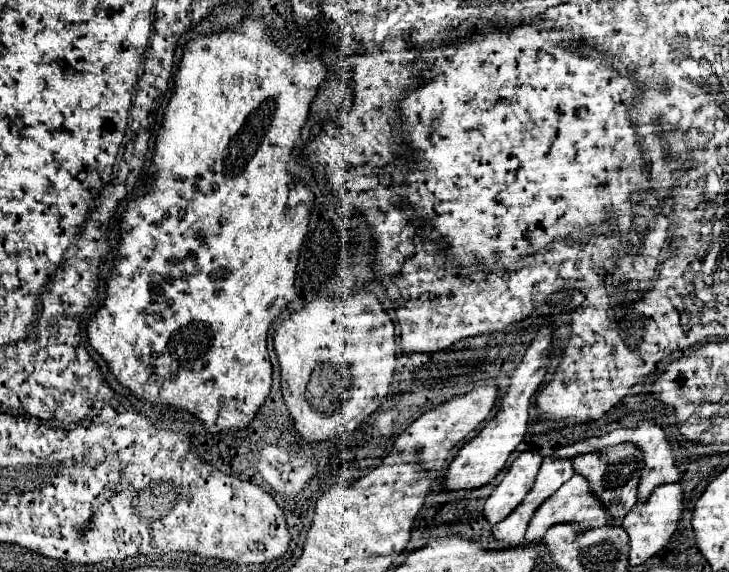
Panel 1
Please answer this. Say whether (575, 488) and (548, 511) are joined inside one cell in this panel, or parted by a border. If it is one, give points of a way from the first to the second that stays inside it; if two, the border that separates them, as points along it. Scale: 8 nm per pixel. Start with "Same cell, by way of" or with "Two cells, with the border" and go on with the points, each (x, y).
Same cell, by way of (560, 501)

